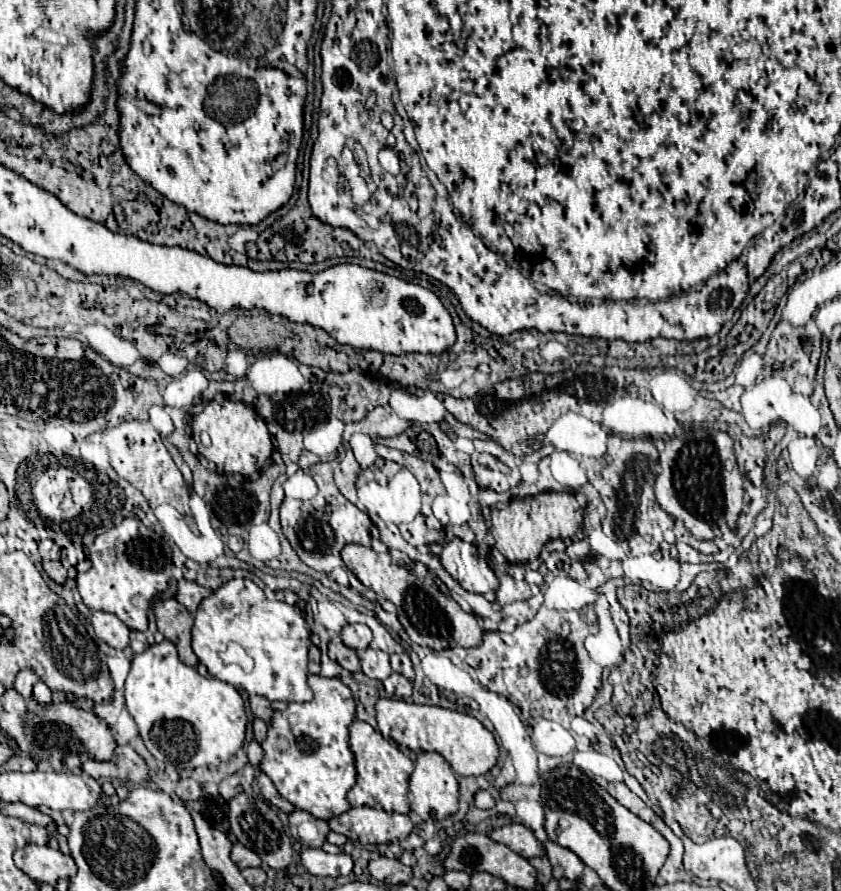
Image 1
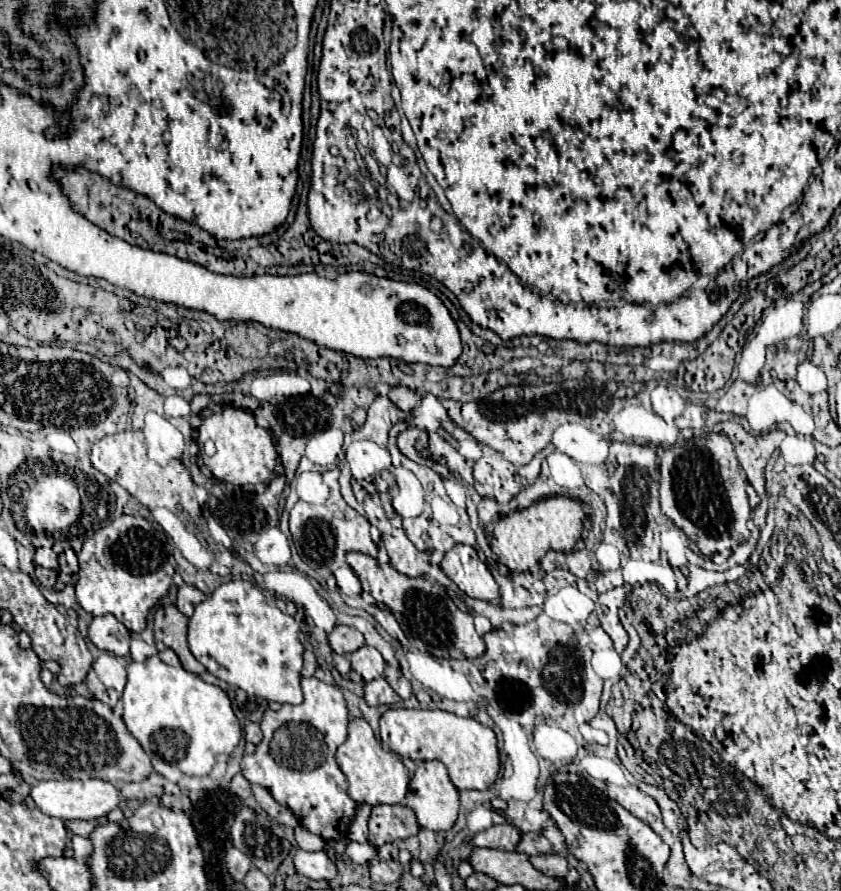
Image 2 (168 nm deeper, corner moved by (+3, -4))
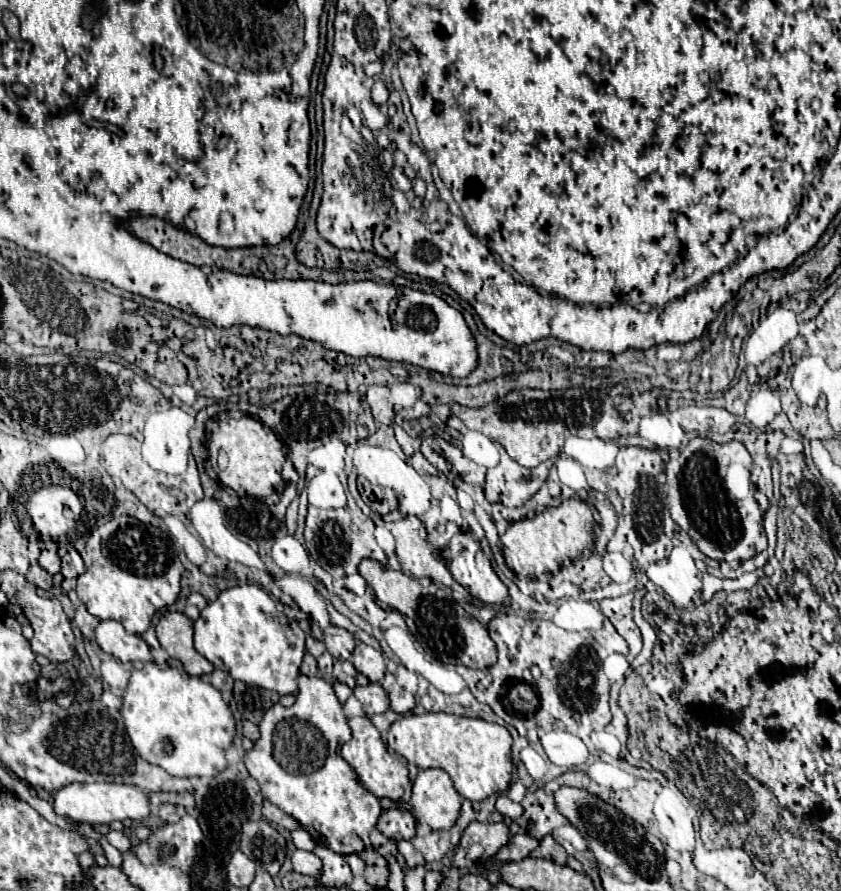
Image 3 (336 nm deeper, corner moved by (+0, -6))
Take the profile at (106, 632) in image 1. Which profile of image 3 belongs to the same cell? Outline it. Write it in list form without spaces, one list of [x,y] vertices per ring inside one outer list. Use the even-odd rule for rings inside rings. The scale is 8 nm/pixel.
[[[100,621],[96,627],[96,641],[100,649],[122,663],[148,663],[152,661],[150,647],[140,635],[126,633],[118,621]]]

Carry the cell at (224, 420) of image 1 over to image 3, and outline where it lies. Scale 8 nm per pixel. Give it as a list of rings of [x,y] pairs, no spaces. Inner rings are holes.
[[[246,415],[240,419],[222,419],[218,431],[212,433],[209,438],[208,445],[210,445],[210,455],[212,455],[210,461],[224,487],[232,487],[234,491],[238,491],[238,485],[240,485],[252,497],[268,497],[284,487],[284,481],[280,477],[282,465],[286,461],[282,443],[276,439],[270,427],[266,427],[258,419],[246,417]],[[220,449],[224,449],[230,457],[230,465],[224,471],[218,471],[218,465],[216,465],[216,457]]]

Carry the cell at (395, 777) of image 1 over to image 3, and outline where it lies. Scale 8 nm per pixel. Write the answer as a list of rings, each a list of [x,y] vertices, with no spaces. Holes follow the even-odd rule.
[[[350,717],[348,725],[352,729],[352,739],[348,743],[342,745],[340,755],[356,769],[360,781],[364,783],[364,787],[368,791],[372,791],[378,799],[382,797],[390,797],[394,801],[409,801],[411,796],[412,783],[409,779],[408,769],[406,765],[400,763],[400,759],[392,753],[388,753],[386,745],[380,739],[378,729],[374,727],[374,723],[368,717]]]

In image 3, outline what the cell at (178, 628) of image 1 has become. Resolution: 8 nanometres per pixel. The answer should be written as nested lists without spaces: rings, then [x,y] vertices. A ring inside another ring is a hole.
[[[164,613],[156,625],[156,635],[160,645],[170,657],[178,659],[188,675],[210,675],[214,665],[198,655],[192,643],[192,621],[184,613]]]

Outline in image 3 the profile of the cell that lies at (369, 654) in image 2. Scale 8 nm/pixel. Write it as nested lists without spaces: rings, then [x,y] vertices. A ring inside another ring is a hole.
[[[358,643],[356,649],[350,655],[350,663],[362,673],[366,675],[372,683],[374,681],[382,681],[384,673],[386,673],[386,663],[384,663],[384,655],[380,651],[376,651],[374,647],[366,645],[366,643]]]

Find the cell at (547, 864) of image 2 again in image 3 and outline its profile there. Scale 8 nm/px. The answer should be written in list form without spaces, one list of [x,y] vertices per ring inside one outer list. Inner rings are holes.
[[[552,835],[542,837],[538,849],[534,849],[530,855],[532,855],[532,857],[550,859],[550,861],[554,861],[554,863],[558,863],[558,865],[566,865],[566,857],[568,857],[566,849],[564,849],[560,843],[556,843]]]

